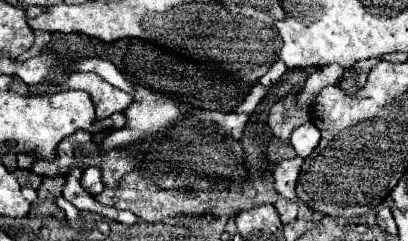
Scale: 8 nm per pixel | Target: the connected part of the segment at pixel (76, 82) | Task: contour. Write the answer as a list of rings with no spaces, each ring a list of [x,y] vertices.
[[[79,72],[67,74],[67,78],[61,84],[49,84],[49,90],[41,92],[41,96],[51,96],[67,88],[87,92],[95,102],[97,118],[109,118],[115,112],[123,112],[131,104],[131,94],[111,86],[101,76],[91,74],[91,72],[89,74],[79,74]]]

